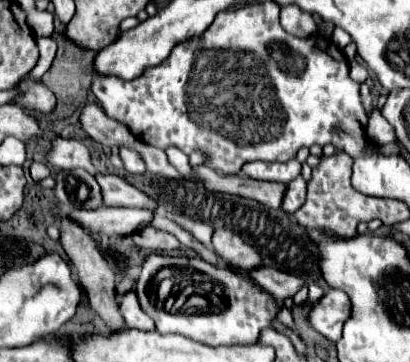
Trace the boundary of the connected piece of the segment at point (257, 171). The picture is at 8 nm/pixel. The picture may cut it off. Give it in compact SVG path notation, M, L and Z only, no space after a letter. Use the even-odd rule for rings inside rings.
M297 159L285 163L267 163L267 161L251 161L243 165L243 175L261 181L279 181L289 183L301 173L301 163Z

